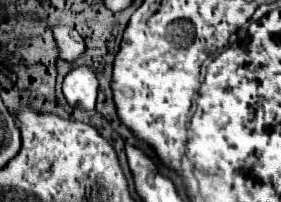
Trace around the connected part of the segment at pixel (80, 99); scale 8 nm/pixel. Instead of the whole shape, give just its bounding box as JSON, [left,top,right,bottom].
[63,64,99,110]

